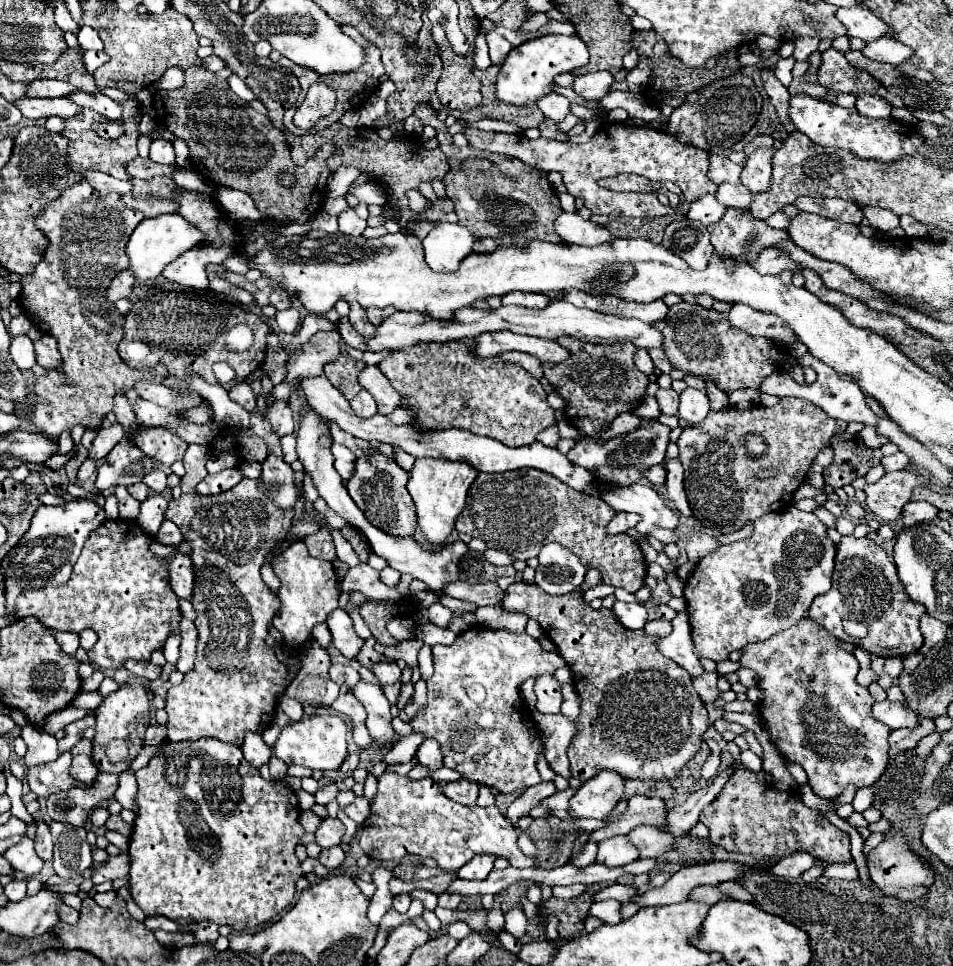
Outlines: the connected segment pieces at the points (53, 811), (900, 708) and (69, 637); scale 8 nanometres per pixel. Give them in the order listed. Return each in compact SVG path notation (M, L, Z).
M99 773L97 785L91 789L75 787L75 789L51 795L47 799L47 813L53 821L69 823L75 827L85 827L85 823L89 821L89 815L97 807L97 803L111 799L118 785L118 775Z
M885 699L883 703L875 703L873 705L873 717L883 721L885 725L889 725L891 729L901 729L901 727L909 727L915 729L919 723L919 715L911 709L907 709L903 705L903 701L889 701Z
M51 629L51 631L57 637L57 643L61 645L61 649L65 653L73 653L75 655L75 651L79 649L79 635L71 633L71 631L55 631L55 629Z

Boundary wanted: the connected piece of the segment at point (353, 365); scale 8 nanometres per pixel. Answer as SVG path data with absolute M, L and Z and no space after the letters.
M341 355L333 365L325 367L325 377L345 395L347 401L351 401L361 391L357 375L363 369L365 369L365 361L355 361L347 355Z

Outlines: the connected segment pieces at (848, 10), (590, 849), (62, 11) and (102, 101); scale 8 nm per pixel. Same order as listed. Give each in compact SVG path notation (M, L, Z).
M865 5L843 7L837 11L837 19L847 27L847 33L851 37L859 37L865 43L877 41L893 33L893 29L889 29L889 25L885 25L879 17L875 17Z
M587 842L583 847L582 852L579 855L573 857L570 860L570 863L577 864L578 867L586 867L587 865L595 862L596 855L597 855L597 844Z
M56 2L54 5L54 20L56 25L64 32L78 33L80 28L78 24L73 20L71 14L63 2Z
M73 91L67 95L67 99L71 99L75 105L79 107L89 107L89 109L95 109L97 113L101 113L103 117L111 119L111 121L117 121L121 117L121 111L123 107L113 101L111 97L103 95L103 93L85 93L85 91Z

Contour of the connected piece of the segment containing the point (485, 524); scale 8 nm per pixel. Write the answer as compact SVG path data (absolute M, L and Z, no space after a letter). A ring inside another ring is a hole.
M517 469L505 473L479 473L467 493L467 505L455 521L459 533L479 537L491 549L503 549L513 559L537 557L541 545L551 541L561 543L573 551L585 567L601 571L605 585L623 587L635 593L643 587L647 575L645 557L639 543L629 535L609 535L607 523L615 511L603 505L601 499L593 499L585 493L569 489L557 477L537 469ZM611 561L611 563L609 563Z

